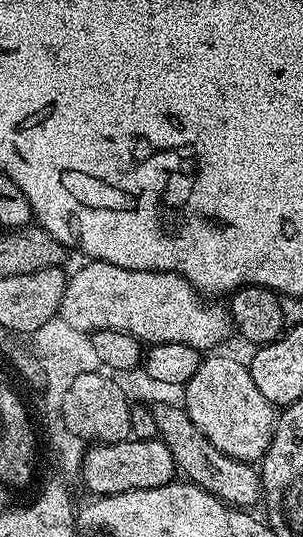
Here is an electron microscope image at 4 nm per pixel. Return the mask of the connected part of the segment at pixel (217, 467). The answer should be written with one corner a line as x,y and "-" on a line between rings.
207,435
201,437
169,437
164,441
165,446
171,451
175,459
178,470
192,484
205,489
209,493
214,493
222,501
234,507
253,507
262,500
261,474
250,462
240,461
234,457
227,456

